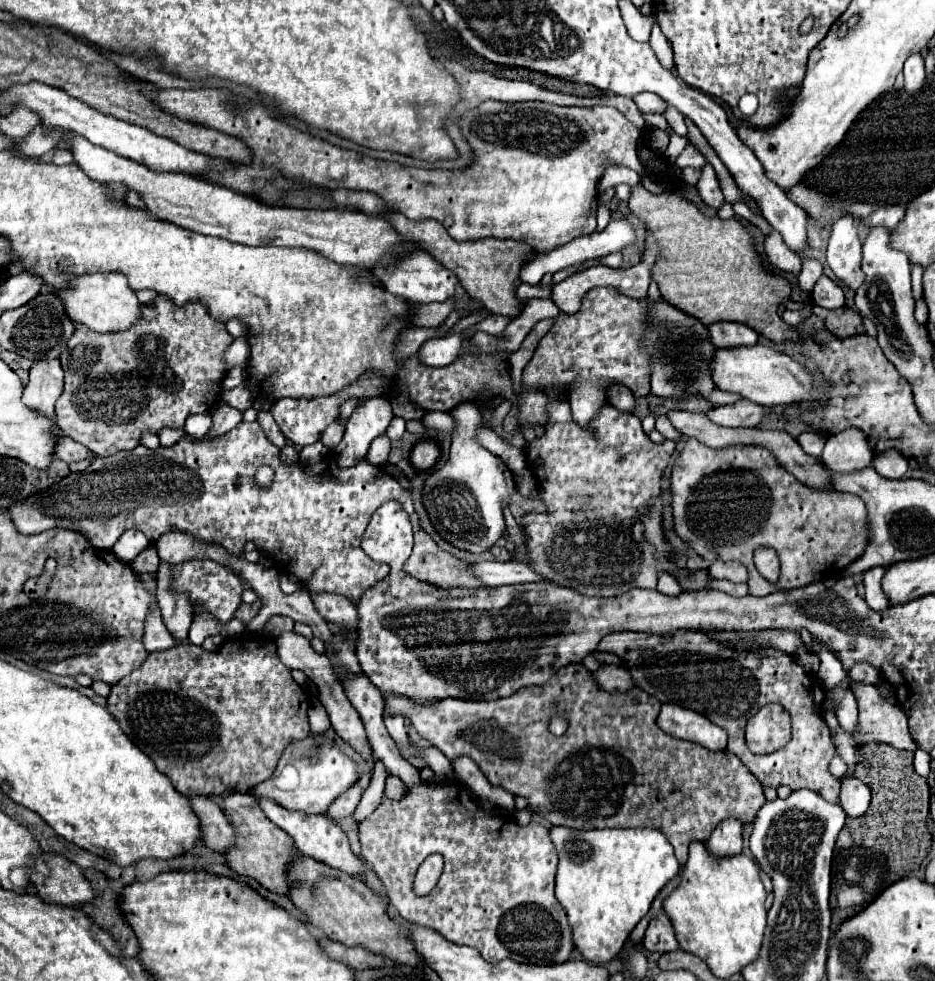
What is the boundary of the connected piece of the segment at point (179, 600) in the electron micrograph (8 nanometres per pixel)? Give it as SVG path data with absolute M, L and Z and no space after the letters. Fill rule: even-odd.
M159 567L157 571L157 601L163 613L163 623L177 643L187 639L189 625L193 621L193 607L189 599L181 593L169 591L171 583L171 567Z

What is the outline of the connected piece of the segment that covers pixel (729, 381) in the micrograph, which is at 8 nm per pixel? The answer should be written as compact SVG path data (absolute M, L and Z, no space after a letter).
M767 345L753 347L731 347L731 349L715 349L711 363L711 377L717 389L727 393L737 393L757 405L775 407L775 405L791 405L805 401L813 391L811 375L803 365L793 361L791 357L773 351Z

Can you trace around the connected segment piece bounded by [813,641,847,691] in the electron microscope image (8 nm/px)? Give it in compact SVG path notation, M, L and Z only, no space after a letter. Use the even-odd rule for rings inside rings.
M813 641L813 647L815 647L817 657L821 659L821 667L819 667L817 677L819 677L819 681L823 683L823 687L829 691L829 689L835 687L837 683L841 683L841 681L847 677L847 673L843 671L841 661L837 659L837 655L829 653L827 647L821 647L821 643L817 643L817 641Z

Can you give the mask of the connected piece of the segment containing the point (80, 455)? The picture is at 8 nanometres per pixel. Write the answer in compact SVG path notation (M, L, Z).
M59 437L57 443L57 459L65 461L65 463L73 463L73 461L83 461L83 459L95 459L95 455L81 443L69 439L69 437Z

